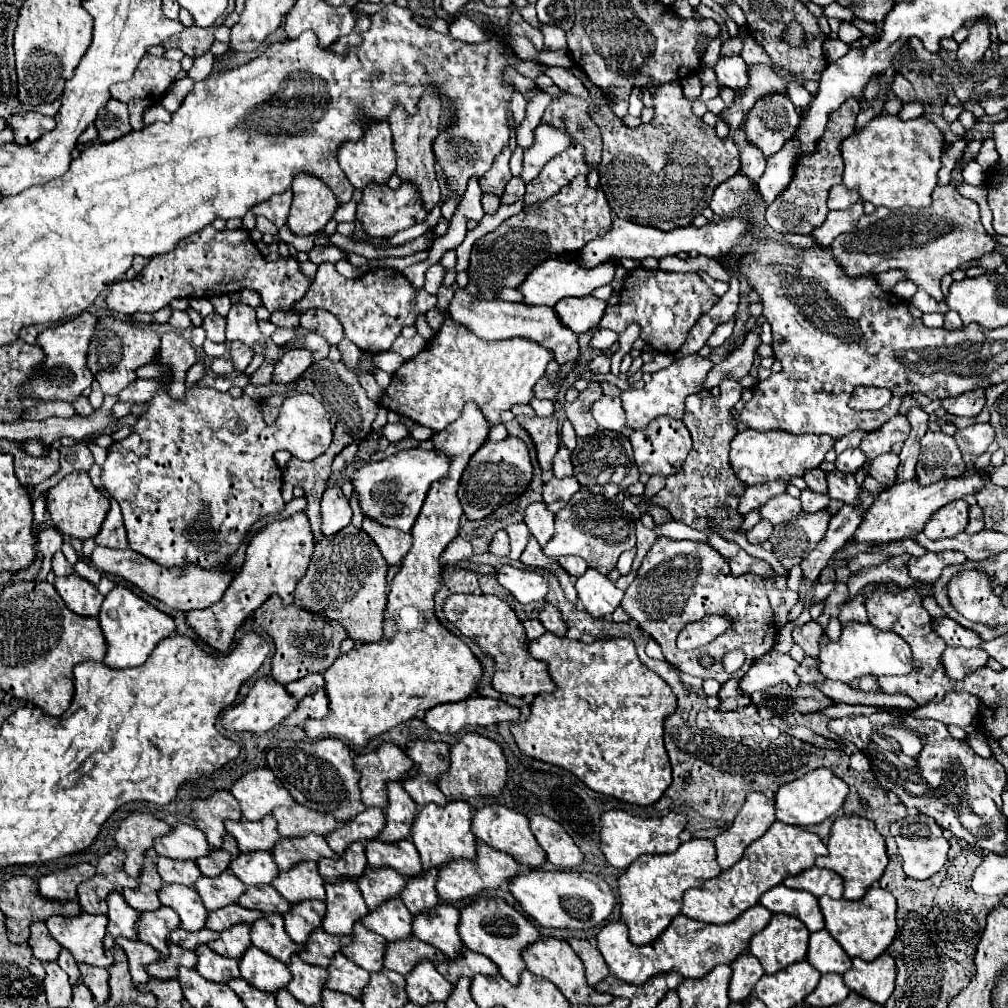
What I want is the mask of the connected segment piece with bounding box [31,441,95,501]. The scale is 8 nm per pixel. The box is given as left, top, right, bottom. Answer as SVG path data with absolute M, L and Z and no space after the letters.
M77 441L75 445L71 447L61 447L61 469L57 475L53 475L49 481L37 485L31 492L31 500L34 501L39 495L48 491L51 487L55 487L65 475L73 473L73 471L89 471L91 465L95 463L93 461L93 455L87 447L87 443L83 441Z

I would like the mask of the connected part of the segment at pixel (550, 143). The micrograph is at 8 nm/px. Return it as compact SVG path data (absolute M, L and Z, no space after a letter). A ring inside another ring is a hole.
M543 123L535 129L535 143L531 149L525 151L525 159L523 159L523 171L521 171L521 179L525 183L529 183L531 179L535 179L543 165L553 159L553 155L559 155L561 151L565 151L565 147L571 145L569 135L565 135L565 131L557 131L555 127L545 127Z

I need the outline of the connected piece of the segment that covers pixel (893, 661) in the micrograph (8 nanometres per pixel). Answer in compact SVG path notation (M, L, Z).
M851 621L841 629L837 641L821 645L819 671L831 681L849 683L849 679L859 679L865 675L907 675L913 669L913 657L909 645L897 637L893 631L879 631L869 623Z

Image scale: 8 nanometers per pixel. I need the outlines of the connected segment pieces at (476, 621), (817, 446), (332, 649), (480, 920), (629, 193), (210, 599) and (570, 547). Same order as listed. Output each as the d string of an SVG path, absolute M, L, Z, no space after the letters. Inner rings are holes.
M449 595L443 605L443 613L447 621L451 621L465 637L473 637L487 657L493 657L495 675L491 679L491 685L495 691L515 697L555 691L555 683L547 673L545 661L537 661L527 653L525 629L503 599L495 595Z
M743 429L731 441L729 465L733 467L737 479L747 487L777 479L789 483L791 477L803 477L809 469L819 467L831 447L833 439L827 435L785 435L785 431L759 433Z
M277 595L269 597L257 611L255 611L255 623L273 639L275 643L275 655L271 663L271 677L287 685L291 681L297 681L311 673L323 673L329 669L329 665L339 657L339 645L347 637L345 629L339 623L333 623L325 619L323 615L301 611L295 605L285 607Z
M477 899L461 909L459 935L469 951L489 957L499 967L499 973L513 985L519 983L521 973L527 969L521 953L539 939L539 931L535 929L535 925L501 899Z
M545 67L545 75L549 75L561 91L579 97L589 105L591 121L603 135L603 159L597 167L601 189L611 211L621 219L663 231L687 227L709 205L713 191L739 171L739 149L731 137L719 139L715 129L693 115L691 101L683 97L679 81L653 83L653 121L639 127L627 127L611 111L607 95L591 99L585 83L569 69Z
M95 547L95 551L91 553L89 561L103 573L121 577L129 583L133 583L135 587L139 587L143 593L147 593L149 597L159 599L161 603L179 609L183 613L191 611L191 609L205 609L213 603L217 603L223 593L227 591L233 573L231 571L223 571L221 567L213 569L213 571L205 571L205 569L197 569L197 567L161 567L159 563L153 563L151 559L139 555L137 551L125 549L125 551L109 551L103 547Z
M581 487L569 503L555 515L555 535L543 545L543 553L547 557L561 557L561 555L577 555L581 557L591 569L599 573L609 573L619 555L627 549L635 547L635 519L631 513L625 513L619 505L611 505L605 501L603 495L595 495L593 491Z

